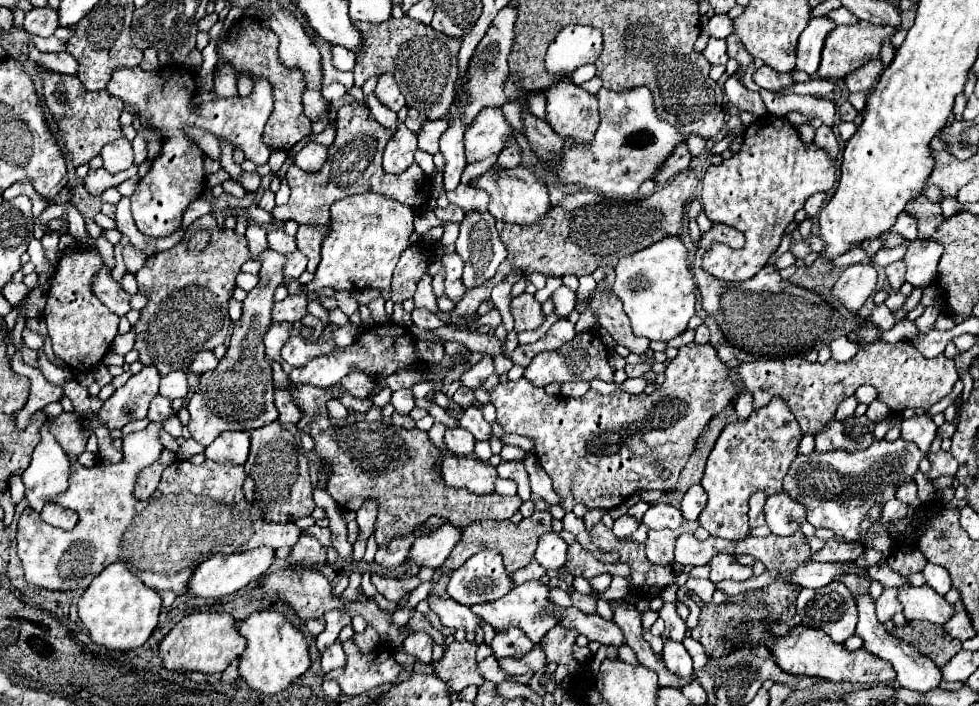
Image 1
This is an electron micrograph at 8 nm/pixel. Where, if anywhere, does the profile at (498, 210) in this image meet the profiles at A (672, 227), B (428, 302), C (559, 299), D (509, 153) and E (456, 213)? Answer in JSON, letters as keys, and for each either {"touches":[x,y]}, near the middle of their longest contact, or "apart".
{"A":{"touches":[525,223]},"B":"apart","C":"apart","D":{"touches":[507,168]},"E":"apart"}

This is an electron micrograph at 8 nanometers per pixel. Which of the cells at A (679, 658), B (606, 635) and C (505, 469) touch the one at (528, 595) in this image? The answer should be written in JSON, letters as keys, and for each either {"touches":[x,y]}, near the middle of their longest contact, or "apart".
{"A":"apart","B":{"touches":[557,612]},"C":"apart"}

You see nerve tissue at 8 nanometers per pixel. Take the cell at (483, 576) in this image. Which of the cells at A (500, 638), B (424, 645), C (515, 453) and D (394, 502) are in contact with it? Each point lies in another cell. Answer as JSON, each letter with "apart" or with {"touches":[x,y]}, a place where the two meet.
{"A":"apart","B":"apart","C":"apart","D":"apart"}

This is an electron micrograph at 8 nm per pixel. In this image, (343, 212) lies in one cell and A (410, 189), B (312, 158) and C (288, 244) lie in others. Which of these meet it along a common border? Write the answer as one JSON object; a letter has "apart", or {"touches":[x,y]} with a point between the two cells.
{"A":{"touches":[368,191]},"B":"apart","C":"apart"}

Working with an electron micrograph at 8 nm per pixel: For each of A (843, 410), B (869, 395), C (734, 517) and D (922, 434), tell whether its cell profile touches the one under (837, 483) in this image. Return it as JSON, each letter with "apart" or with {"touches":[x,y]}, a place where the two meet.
{"A":"apart","B":"apart","C":{"touches":[787,471]},"D":{"touches":[914,443]}}

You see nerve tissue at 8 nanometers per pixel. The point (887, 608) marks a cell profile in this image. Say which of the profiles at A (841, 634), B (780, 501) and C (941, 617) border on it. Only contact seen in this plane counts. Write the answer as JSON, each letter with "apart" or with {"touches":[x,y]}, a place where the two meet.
{"A":"apart","B":"apart","C":{"touches":[898,600]}}

